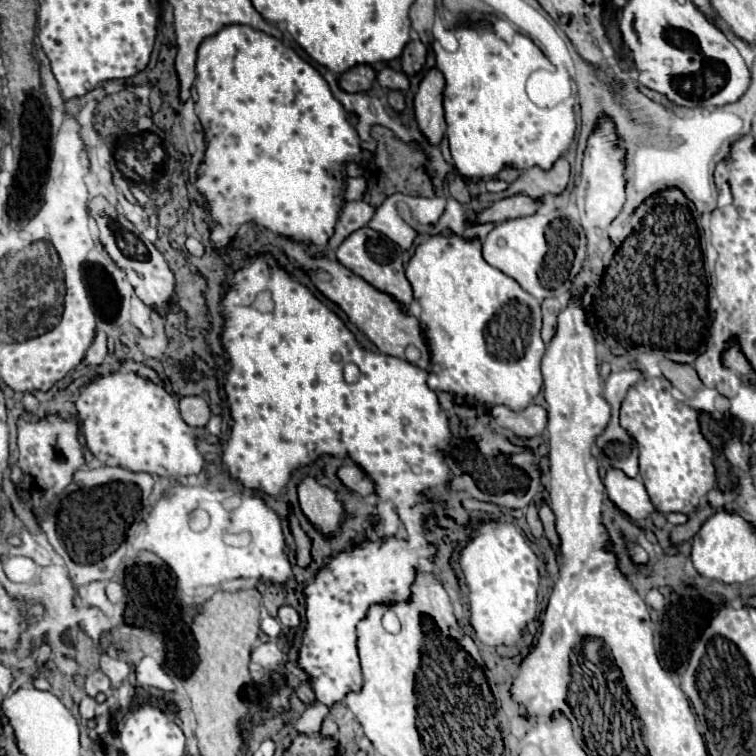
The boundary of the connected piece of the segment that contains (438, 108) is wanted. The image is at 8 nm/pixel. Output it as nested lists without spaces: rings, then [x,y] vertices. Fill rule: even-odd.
[[[431,67],[423,77],[419,91],[415,95],[415,115],[419,129],[429,137],[433,145],[437,145],[445,135],[443,89],[445,89],[445,77],[437,67]]]

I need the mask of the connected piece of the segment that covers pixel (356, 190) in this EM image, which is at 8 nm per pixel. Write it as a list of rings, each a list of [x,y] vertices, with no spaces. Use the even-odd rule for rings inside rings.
[[[363,176],[357,178],[348,178],[344,189],[344,198],[346,201],[355,201],[363,198],[367,191],[367,183]]]

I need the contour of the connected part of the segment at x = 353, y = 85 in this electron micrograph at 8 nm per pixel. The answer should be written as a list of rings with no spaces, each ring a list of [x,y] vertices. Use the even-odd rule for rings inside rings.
[[[357,65],[339,75],[339,85],[341,89],[349,93],[359,93],[359,91],[369,91],[373,85],[373,67],[371,65]]]

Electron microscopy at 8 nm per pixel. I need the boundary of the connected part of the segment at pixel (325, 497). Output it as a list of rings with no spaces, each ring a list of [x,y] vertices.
[[[305,477],[299,487],[299,503],[303,513],[307,515],[307,519],[319,527],[327,537],[335,535],[339,529],[339,523],[343,519],[343,505],[337,499],[337,495],[327,489],[321,487],[315,479]]]

